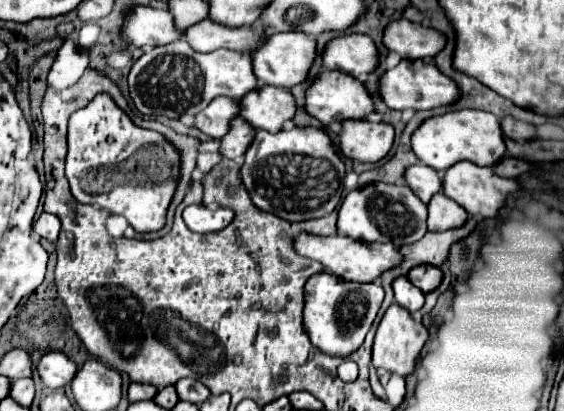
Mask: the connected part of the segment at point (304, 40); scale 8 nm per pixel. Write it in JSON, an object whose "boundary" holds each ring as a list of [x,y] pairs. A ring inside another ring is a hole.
{"boundary":[[[298,31],[290,33],[272,33],[268,35],[258,49],[250,49],[248,55],[252,59],[254,75],[260,85],[276,85],[276,87],[294,87],[306,79],[306,73],[312,65],[316,53],[316,39]]]}

